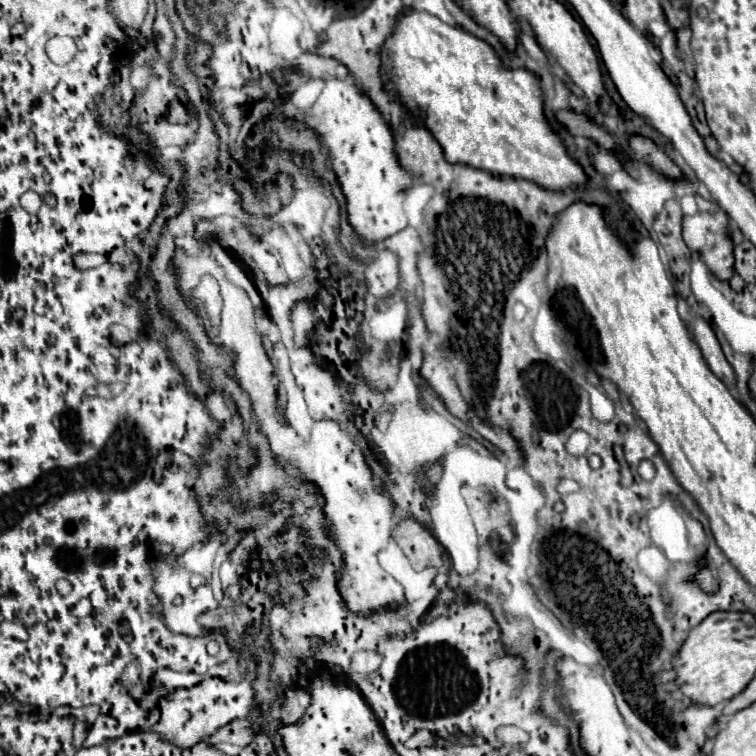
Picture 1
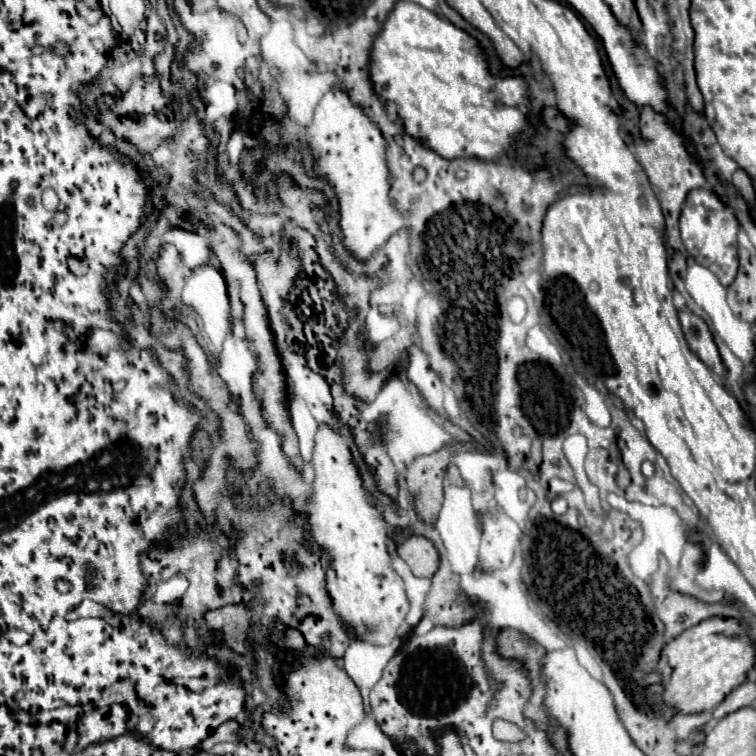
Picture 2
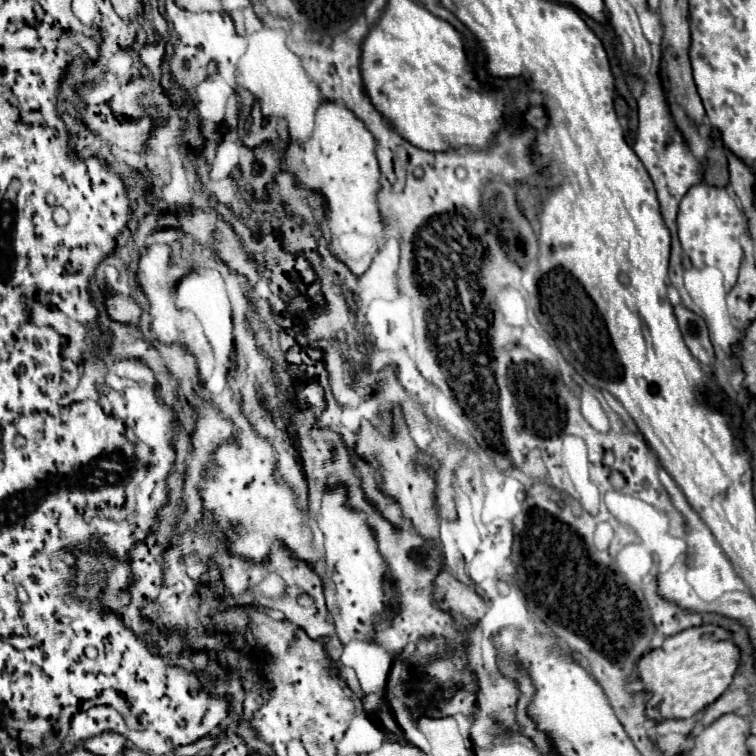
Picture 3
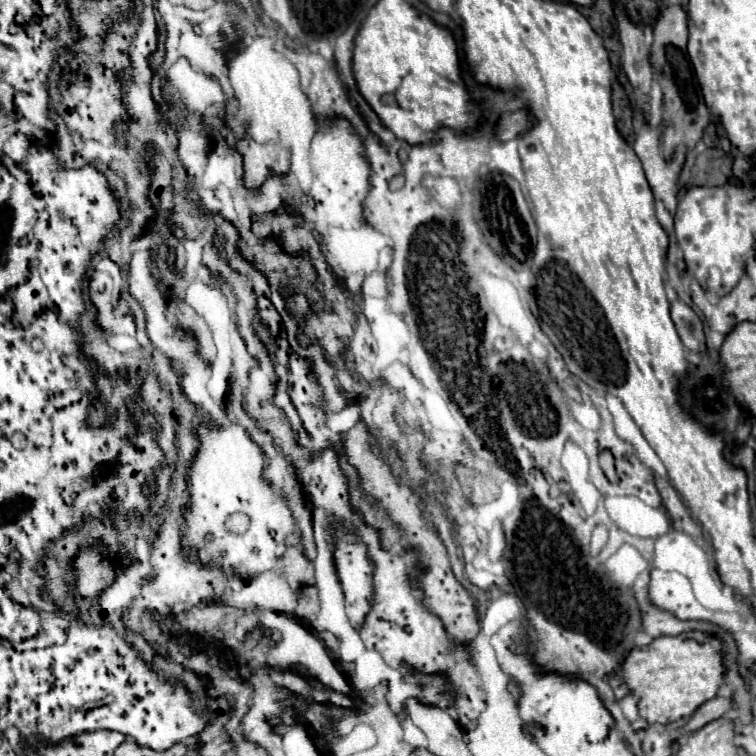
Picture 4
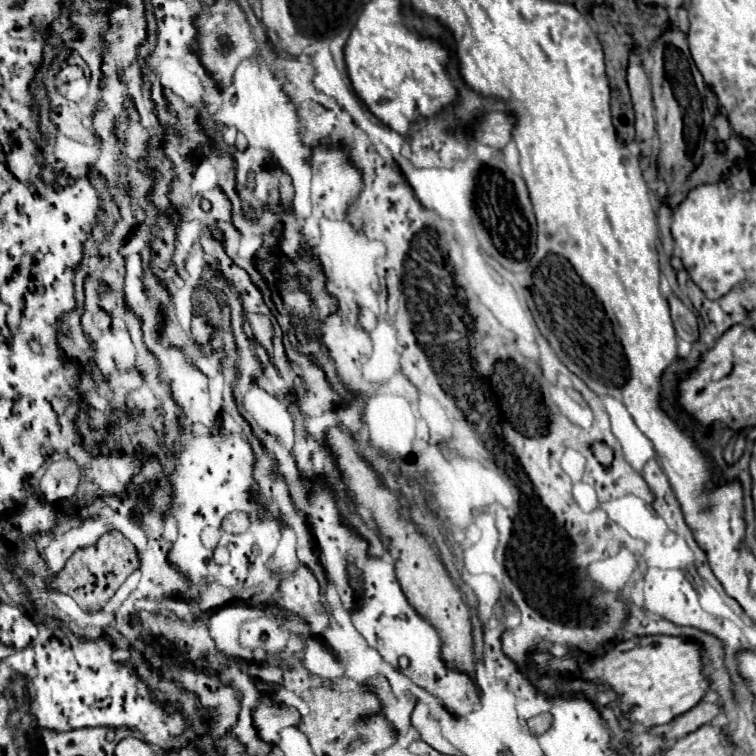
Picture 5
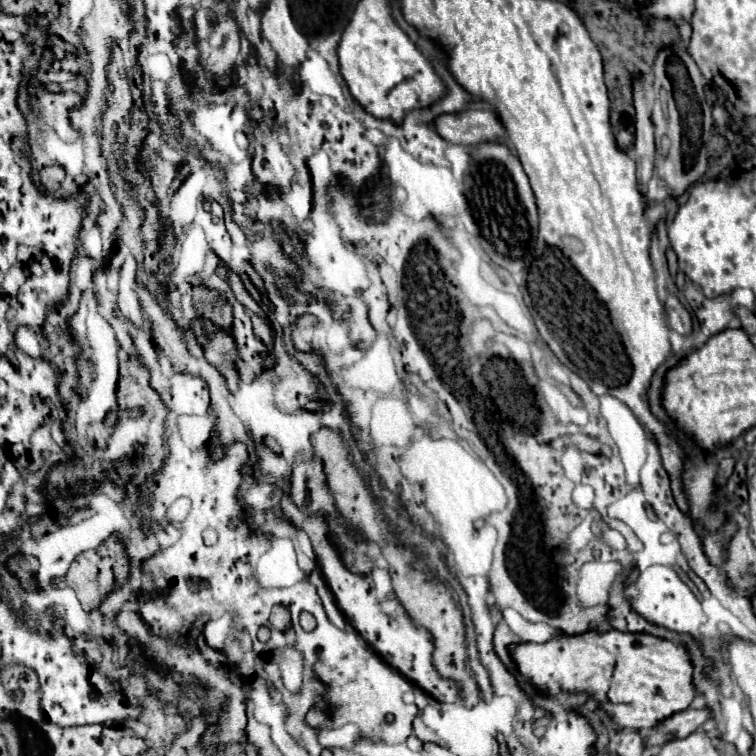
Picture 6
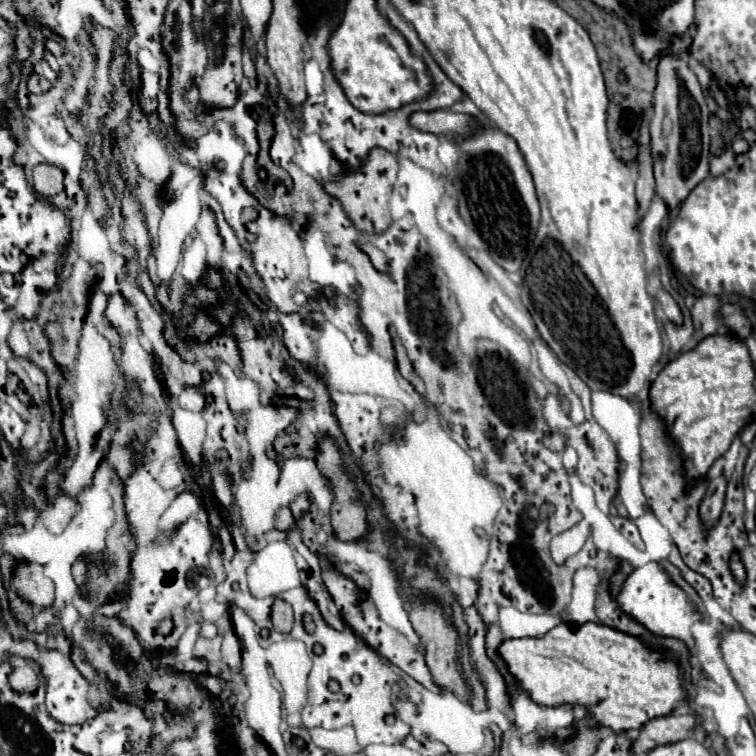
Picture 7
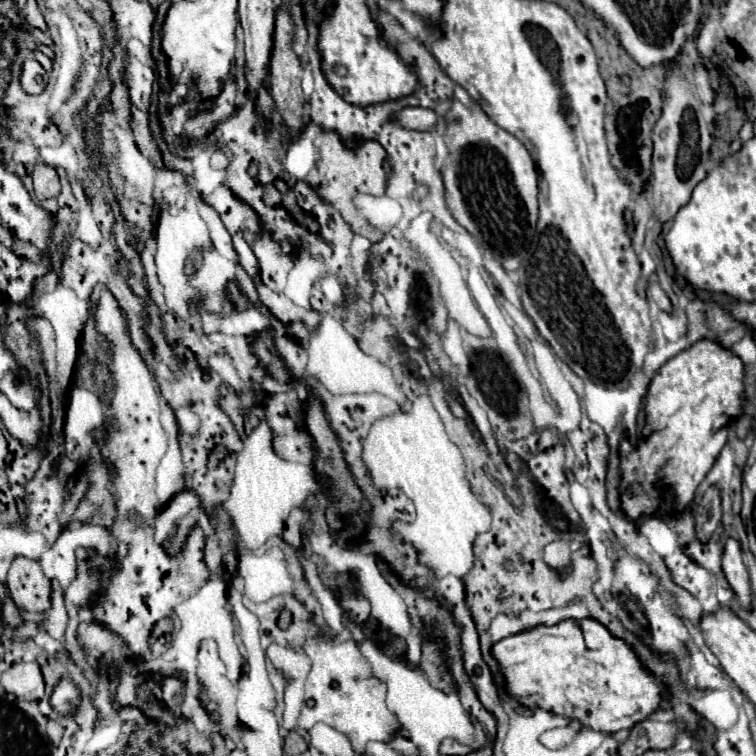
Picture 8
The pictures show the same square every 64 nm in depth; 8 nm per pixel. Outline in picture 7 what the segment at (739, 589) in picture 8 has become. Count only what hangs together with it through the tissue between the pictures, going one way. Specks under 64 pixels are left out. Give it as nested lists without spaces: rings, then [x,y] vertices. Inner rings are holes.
[[[732,552],[732,556],[730,556],[730,572],[738,584],[746,582],[746,568],[744,568],[738,552]]]

